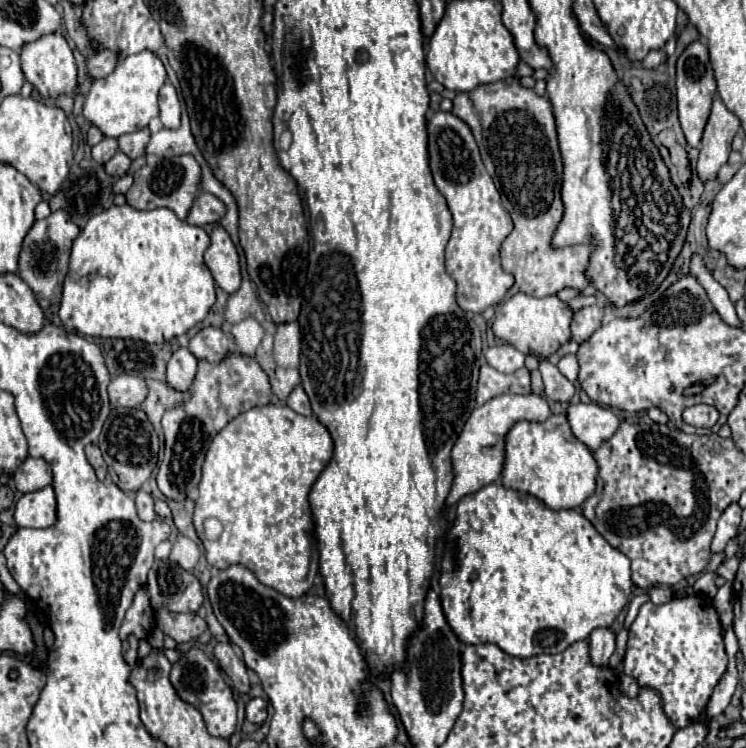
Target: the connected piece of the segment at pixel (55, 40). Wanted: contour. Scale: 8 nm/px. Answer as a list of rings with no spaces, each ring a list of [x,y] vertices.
[[[51,33],[49,37],[41,37],[33,45],[25,45],[21,51],[21,67],[25,79],[41,93],[41,97],[55,99],[59,95],[73,95],[77,89],[77,65],[73,59],[73,51],[63,39],[61,33]]]

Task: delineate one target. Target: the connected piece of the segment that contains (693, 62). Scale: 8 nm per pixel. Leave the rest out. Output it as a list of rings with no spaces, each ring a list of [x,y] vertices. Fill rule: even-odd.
[[[693,41],[685,47],[685,51],[677,59],[677,105],[679,105],[679,121],[683,133],[691,147],[699,147],[701,133],[705,129],[705,121],[711,109],[711,97],[715,95],[715,77],[709,63],[709,51],[701,41]]]

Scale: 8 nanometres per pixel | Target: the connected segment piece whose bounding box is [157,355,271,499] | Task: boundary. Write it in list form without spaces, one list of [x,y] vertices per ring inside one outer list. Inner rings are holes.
[[[227,357],[223,363],[213,365],[199,361],[199,371],[191,389],[191,399],[177,409],[163,415],[165,433],[165,457],[157,473],[157,485],[165,497],[185,499],[191,495],[191,487],[201,481],[201,465],[209,449],[209,441],[239,413],[259,405],[267,405],[271,399],[271,385],[263,369],[253,357]]]

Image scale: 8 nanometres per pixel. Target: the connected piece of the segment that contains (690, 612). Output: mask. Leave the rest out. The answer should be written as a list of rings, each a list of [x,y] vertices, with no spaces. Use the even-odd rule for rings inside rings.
[[[673,597],[657,607],[645,601],[629,627],[627,653],[623,659],[625,673],[631,675],[639,687],[649,687],[659,693],[663,713],[677,729],[699,721],[715,685],[727,671],[727,663],[729,657],[725,653],[717,611],[705,597]]]

